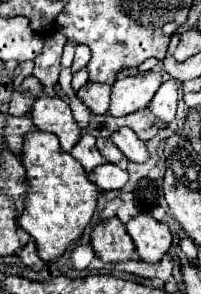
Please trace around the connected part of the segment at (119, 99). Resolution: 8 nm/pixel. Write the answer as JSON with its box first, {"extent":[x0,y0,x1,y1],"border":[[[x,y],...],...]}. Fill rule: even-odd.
{"extent":[110,72,162,116],"border":[[[146,72],[128,78],[120,78],[112,84],[112,100],[110,100],[110,114],[112,116],[126,116],[130,112],[142,110],[150,104],[152,96],[162,84],[160,72]]]}

